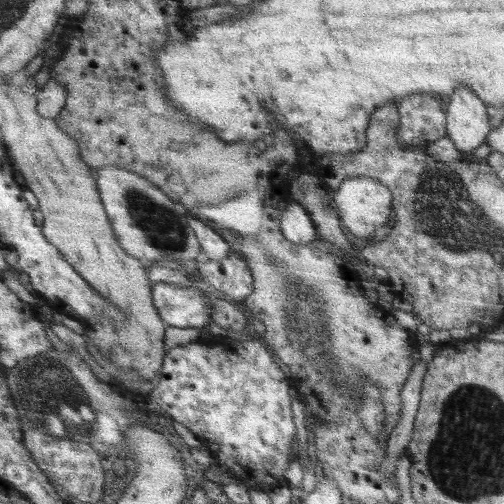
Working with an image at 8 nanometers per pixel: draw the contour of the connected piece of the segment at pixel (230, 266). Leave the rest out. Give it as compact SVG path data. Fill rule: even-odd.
M233 250L231 256L224 260L205 258L199 268L203 272L205 285L214 286L238 303L253 292L252 268L237 250Z

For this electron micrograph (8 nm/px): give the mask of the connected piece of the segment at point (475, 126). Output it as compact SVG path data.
M458 87L451 94L450 103L444 108L447 138L456 145L462 158L472 156L473 151L484 144L490 132L484 101L474 90Z

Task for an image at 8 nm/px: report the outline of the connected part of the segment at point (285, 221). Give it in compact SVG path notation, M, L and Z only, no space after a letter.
M295 201L285 202L279 220L281 234L294 244L310 244L318 237L309 211Z

